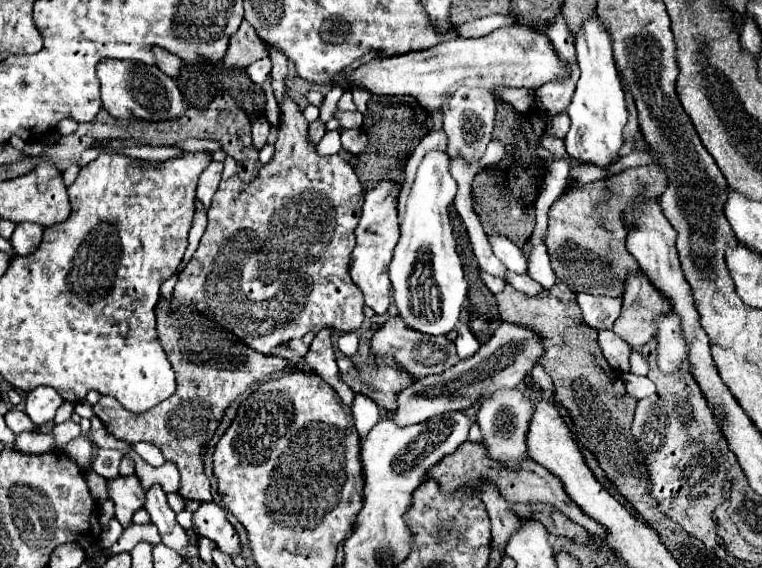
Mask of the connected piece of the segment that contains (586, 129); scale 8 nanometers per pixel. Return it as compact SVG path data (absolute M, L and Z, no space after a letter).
M598 16L590 18L578 32L576 56L578 56L578 66L580 66L580 80L572 96L572 104L568 108L572 126L564 138L566 152L582 160L584 164L608 166L610 162L618 160L616 152L624 144L622 130L626 126L628 112L624 104L624 92L622 92L618 68L612 54L612 40Z

